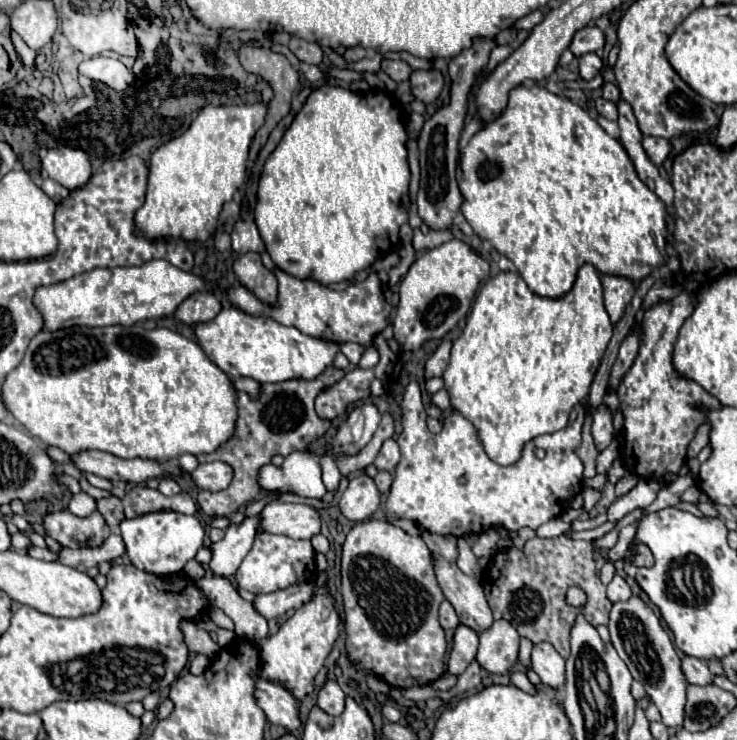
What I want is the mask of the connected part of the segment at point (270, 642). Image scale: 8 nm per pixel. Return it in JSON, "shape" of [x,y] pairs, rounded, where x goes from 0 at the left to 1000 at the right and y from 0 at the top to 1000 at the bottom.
{"shape":[[[434,776],[426,811],[402,824],[402,830],[380,846],[374,859],[366,859],[350,870],[355,892],[353,916],[383,924],[404,949],[426,935],[426,916],[459,862],[459,827],[450,819],[450,808],[445,805],[440,786],[442,778]]]}

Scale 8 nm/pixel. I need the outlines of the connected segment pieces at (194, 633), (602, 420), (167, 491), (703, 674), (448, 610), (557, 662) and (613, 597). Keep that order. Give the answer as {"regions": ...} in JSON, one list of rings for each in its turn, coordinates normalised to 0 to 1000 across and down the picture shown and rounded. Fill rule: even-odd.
{"regions":[[[[252,841],[252,843],[247,843],[247,854],[250,854],[255,878],[261,878],[263,884],[277,884],[285,892],[293,889],[299,873],[285,862],[285,857],[280,851],[269,849],[263,841]]],[[[814,549],[806,557],[806,570],[803,570],[803,589],[809,608],[817,611],[833,592],[833,578],[830,578],[830,557],[820,549]]],[[[225,643],[225,646],[220,646],[220,649],[217,649],[214,662],[217,662],[223,670],[239,670],[239,668],[244,668],[244,665],[247,665],[247,662],[244,662],[244,657],[242,657],[242,651],[239,651],[236,646],[231,646],[231,643]]],[[[928,886],[925,889],[925,908],[931,914],[934,924],[944,924],[944,927],[958,927],[966,922],[966,911],[958,900],[958,895],[939,889],[939,886]]],[[[602,811],[600,819],[597,819],[597,846],[602,851],[619,851],[621,843],[624,843],[624,838],[621,838],[613,816],[608,811]]],[[[735,868],[727,870],[722,878],[722,897],[719,903],[733,914],[738,927],[746,927],[752,932],[765,930],[765,889],[752,878],[749,870]]],[[[833,778],[833,784],[825,789],[825,811],[830,816],[836,816],[836,814],[849,814],[855,805],[858,805],[858,800],[855,800],[852,789],[847,786],[847,781]]]]}

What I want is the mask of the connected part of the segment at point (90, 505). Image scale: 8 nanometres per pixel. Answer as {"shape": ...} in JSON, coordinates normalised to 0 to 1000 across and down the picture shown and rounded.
{"shape":[[[109,665],[109,668],[100,668],[95,681],[92,681],[92,689],[109,700],[117,700],[122,697],[128,689],[130,689],[130,676],[122,673],[117,665]]]}

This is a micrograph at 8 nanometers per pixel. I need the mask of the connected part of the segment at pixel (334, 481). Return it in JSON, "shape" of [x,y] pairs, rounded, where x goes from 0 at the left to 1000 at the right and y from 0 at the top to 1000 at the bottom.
{"shape":[[[437,616],[437,649],[440,649],[440,657],[445,662],[456,662],[461,649],[464,649],[464,641],[456,630],[453,622],[448,622],[448,616]]]}

